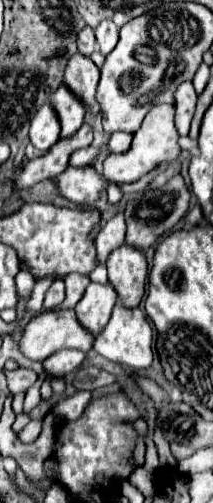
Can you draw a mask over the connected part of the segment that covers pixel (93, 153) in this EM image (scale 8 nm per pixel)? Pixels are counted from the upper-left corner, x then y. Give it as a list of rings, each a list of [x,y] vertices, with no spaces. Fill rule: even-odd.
[[[92,145],[87,148],[82,148],[80,151],[72,153],[70,165],[74,165],[74,167],[94,167],[98,155],[100,155],[100,151]]]

